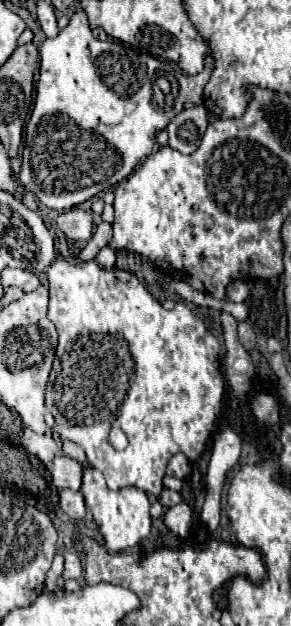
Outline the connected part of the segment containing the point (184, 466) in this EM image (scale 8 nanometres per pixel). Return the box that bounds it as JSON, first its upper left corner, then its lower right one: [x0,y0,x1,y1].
[166,453,190,479]

